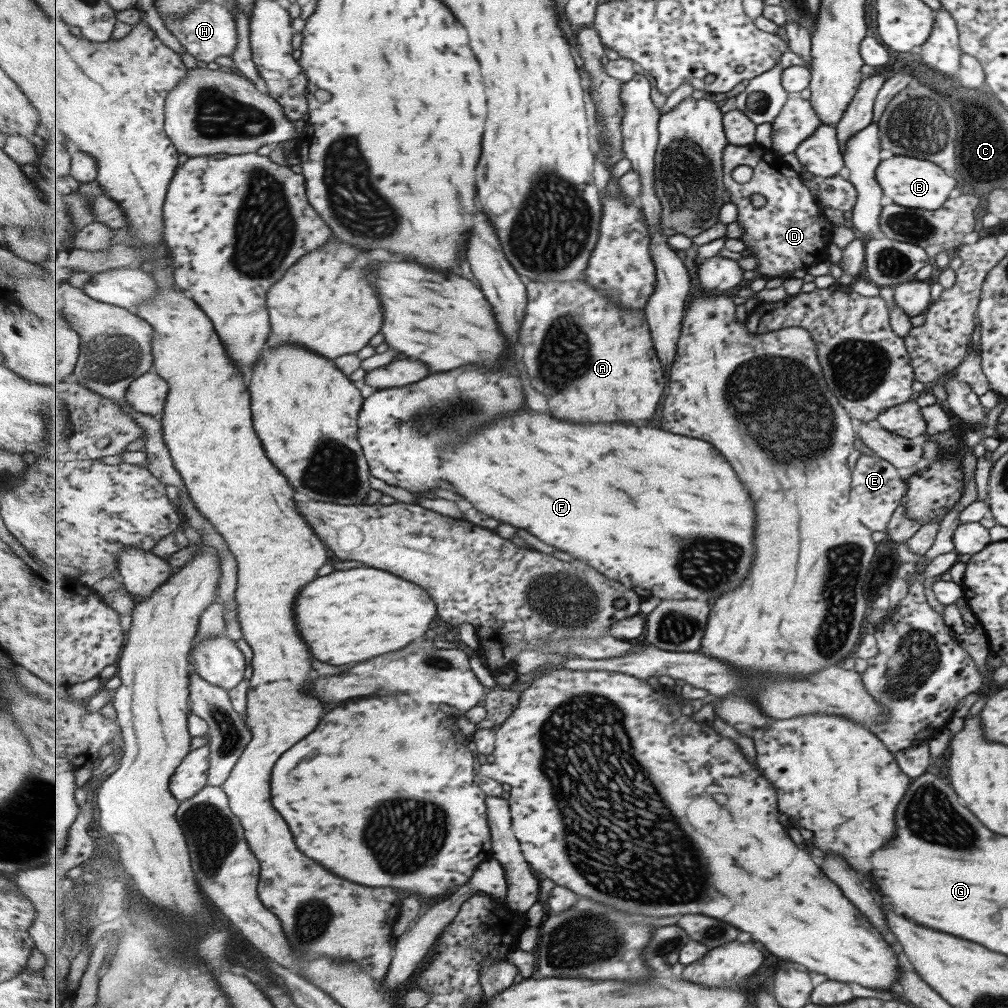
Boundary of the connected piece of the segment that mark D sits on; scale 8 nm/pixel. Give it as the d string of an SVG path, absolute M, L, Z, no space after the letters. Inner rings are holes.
M730 143L725 151L725 184L726 190L730 192L730 202L738 208L737 221L745 228L746 233L741 240L743 240L746 248L751 250L751 256L757 258L755 270L760 276L767 280L775 277L787 278L791 273L800 275L814 264L826 262L827 250L825 250L825 244L831 240L832 226L827 219L823 218L822 209L811 196L811 190L803 184L801 174L795 172L783 160L783 155L777 155L771 148L765 149L765 147L755 144L735 146ZM743 164L752 168L753 175L750 181L739 184L739 182L733 180L733 170L737 166L743 166ZM753 194L760 194L765 198L766 203L763 207L755 208L753 206L753 200L751 200Z

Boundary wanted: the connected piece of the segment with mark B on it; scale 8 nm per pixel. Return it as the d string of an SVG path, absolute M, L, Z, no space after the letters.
M892 155L880 160L874 172L875 180L881 187L882 194L891 198L893 204L905 208L937 210L947 199L947 194L955 188L955 180L949 178L939 166L930 160L919 160L917 157Z

